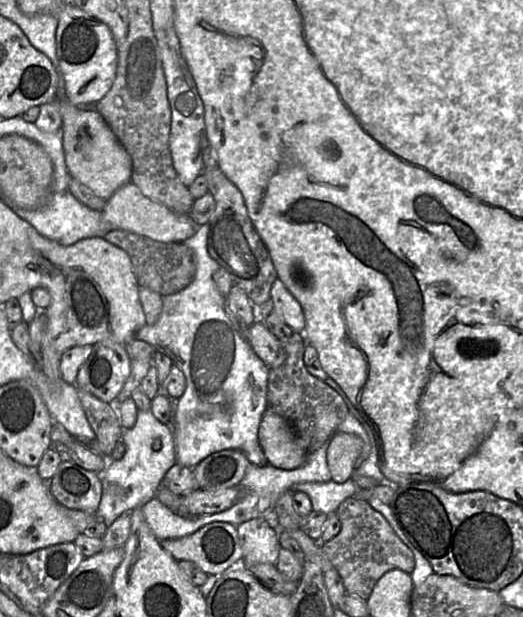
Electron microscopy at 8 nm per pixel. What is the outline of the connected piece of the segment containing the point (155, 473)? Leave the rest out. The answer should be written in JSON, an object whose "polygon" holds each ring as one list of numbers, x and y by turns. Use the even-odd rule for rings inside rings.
{"polygon":[[151,410,138,411,135,425,129,429,123,429,122,441,126,451,124,456,117,461,109,460,109,466,106,466,98,473,102,484,102,496,96,511,96,515,107,527,123,513,131,512,135,508,141,507,155,497,158,488,162,485,162,479,166,472,176,464,175,444,173,431,170,425,161,423],[155,439,161,441,161,448,154,451,152,443]]}

